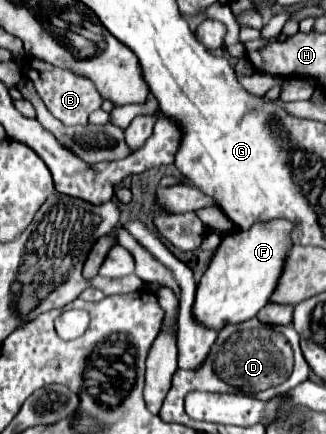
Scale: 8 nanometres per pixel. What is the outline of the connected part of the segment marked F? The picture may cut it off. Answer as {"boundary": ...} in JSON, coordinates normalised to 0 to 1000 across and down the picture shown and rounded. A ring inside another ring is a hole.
{"boundary":[[[840,507],[816,516],[779,516],[767,530],[724,530],[681,548],[663,590],[601,664],[595,733],[626,756],[675,765],[699,747],[736,747],[791,724],[822,700],[847,650],[865,631],[871,590],[890,576],[890,512]]]}

